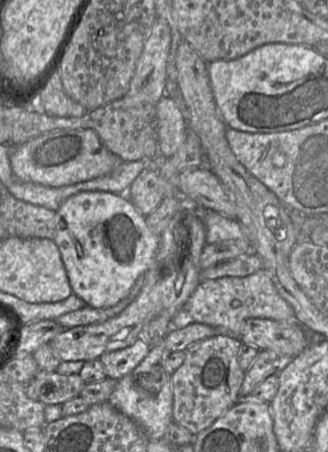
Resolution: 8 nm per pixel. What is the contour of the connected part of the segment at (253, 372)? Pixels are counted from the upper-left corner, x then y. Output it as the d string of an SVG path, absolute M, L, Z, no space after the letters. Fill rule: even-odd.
M259 350L252 365L245 371L244 380L236 403L250 394L260 383L270 376L277 376L292 360L292 357L273 350Z

